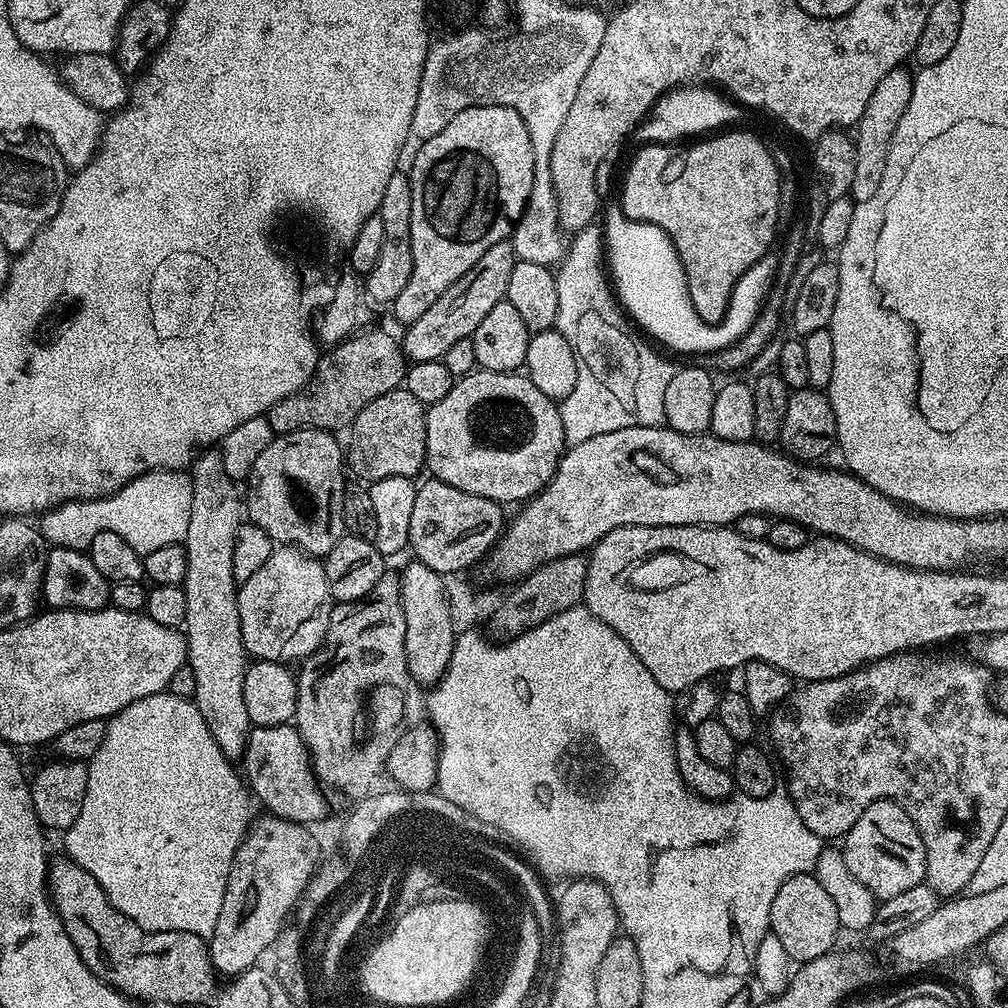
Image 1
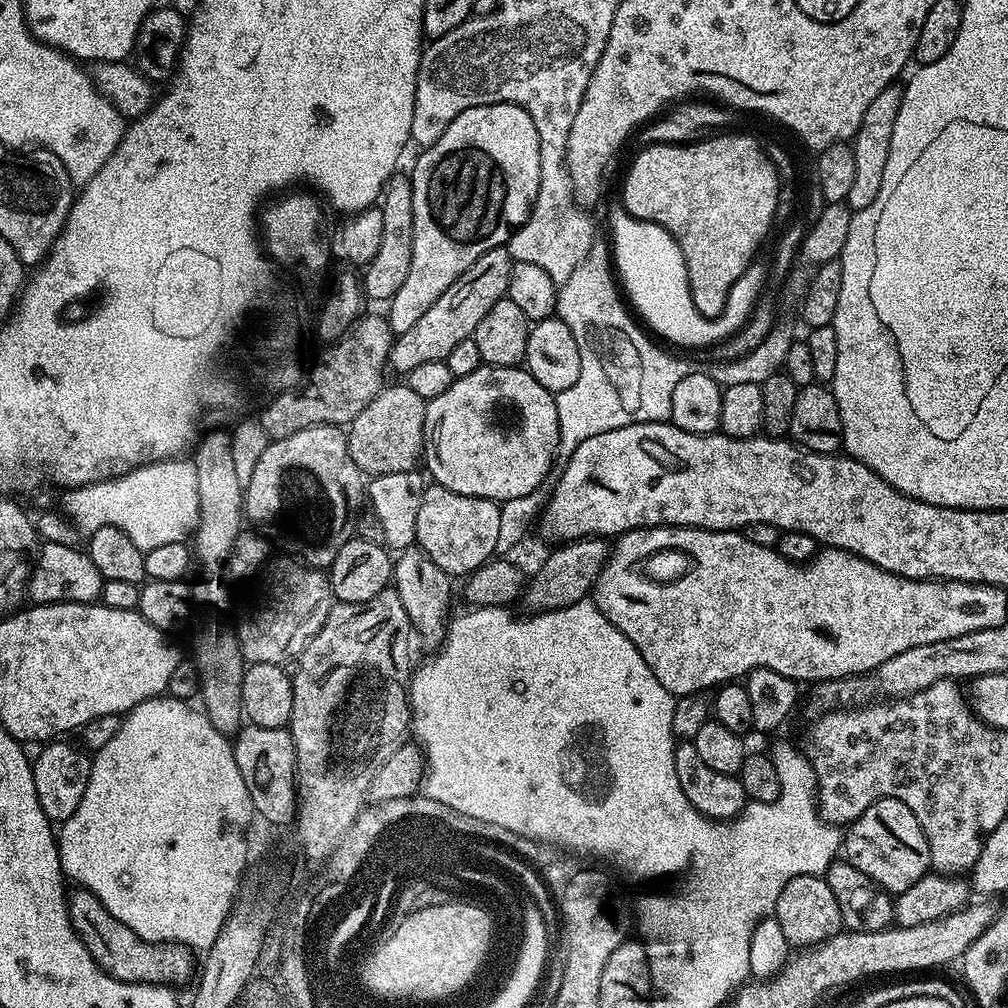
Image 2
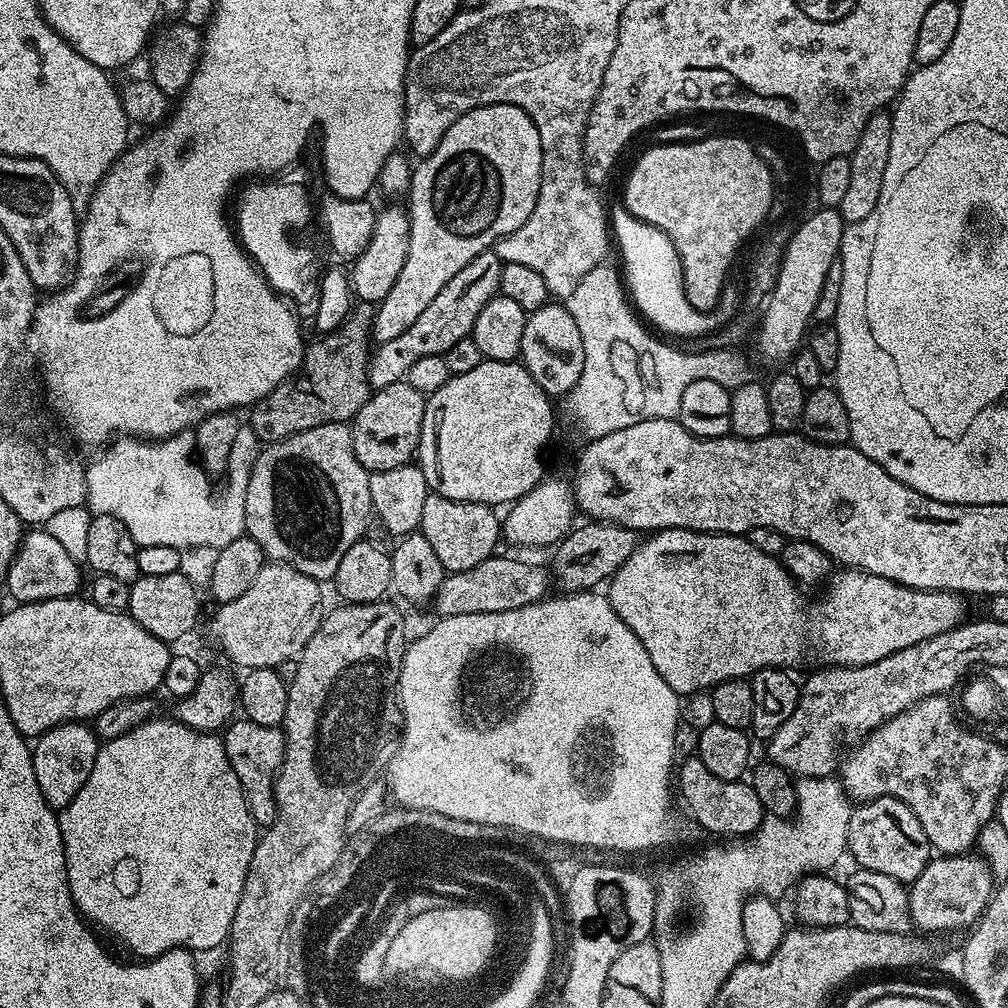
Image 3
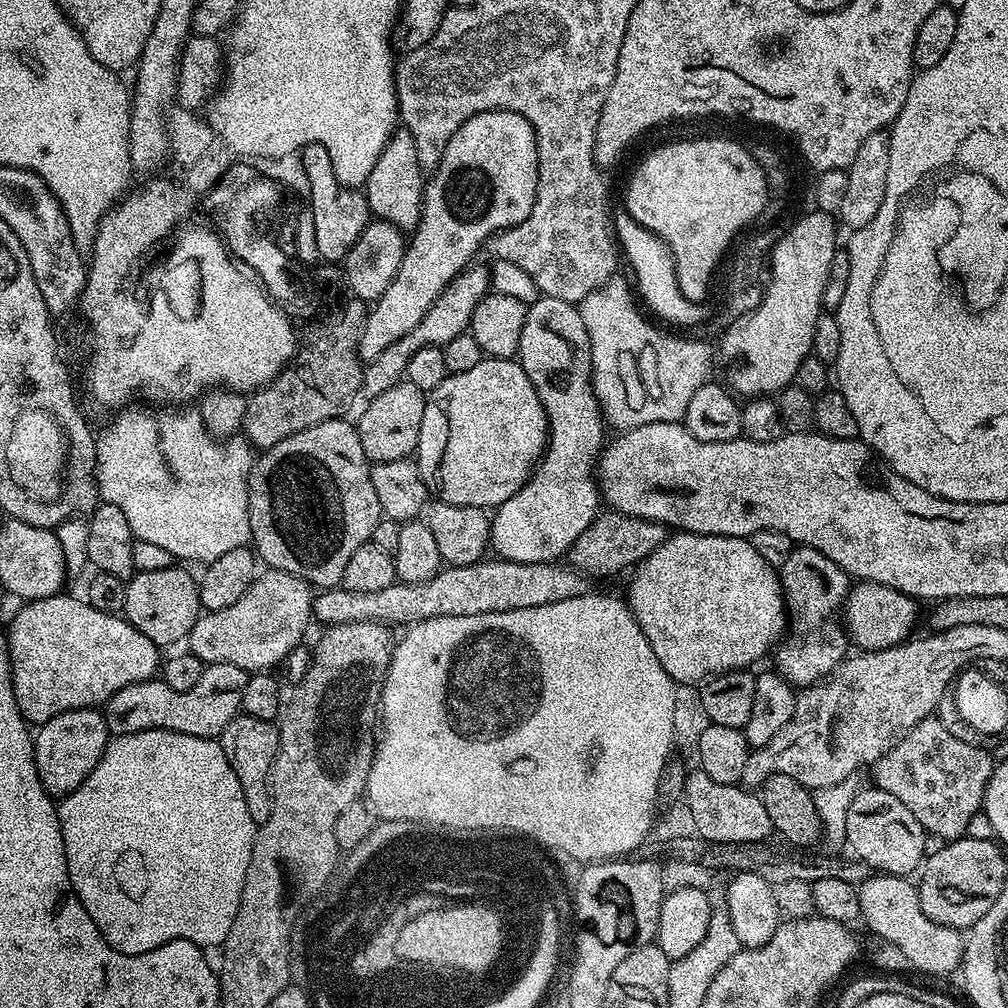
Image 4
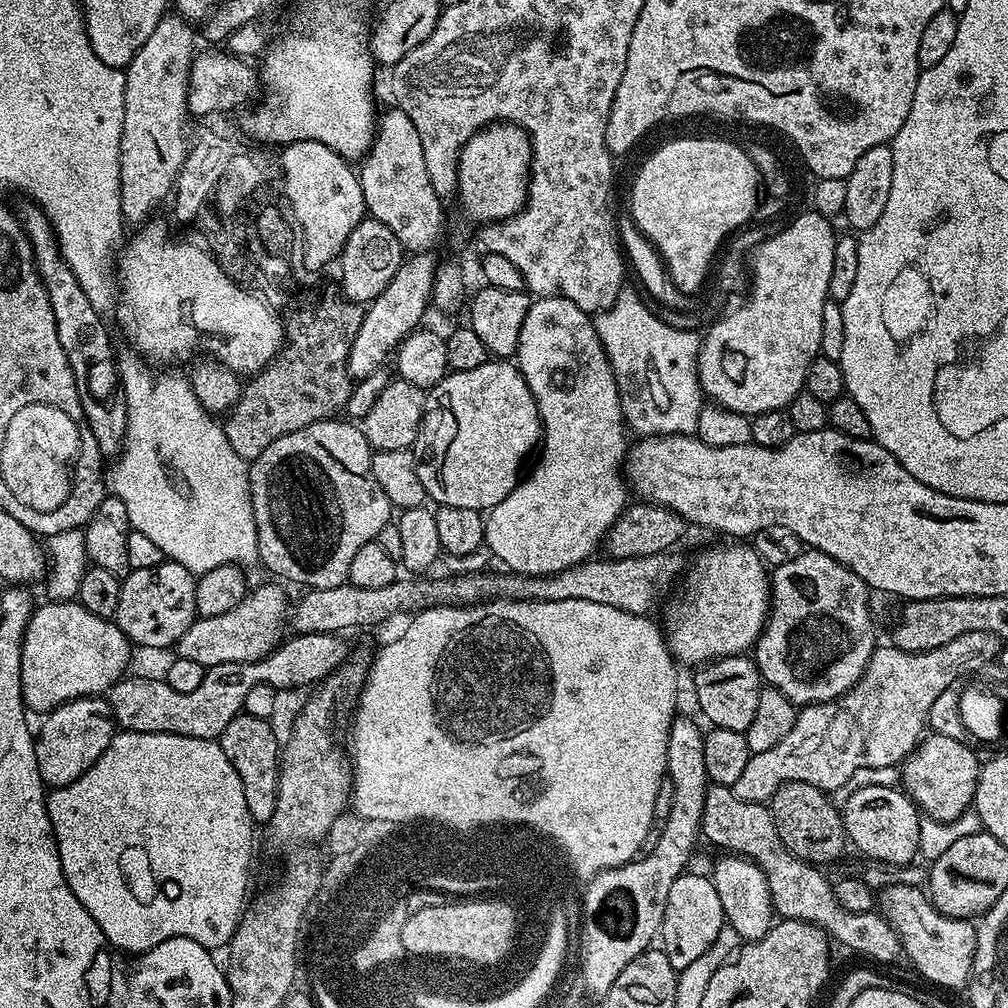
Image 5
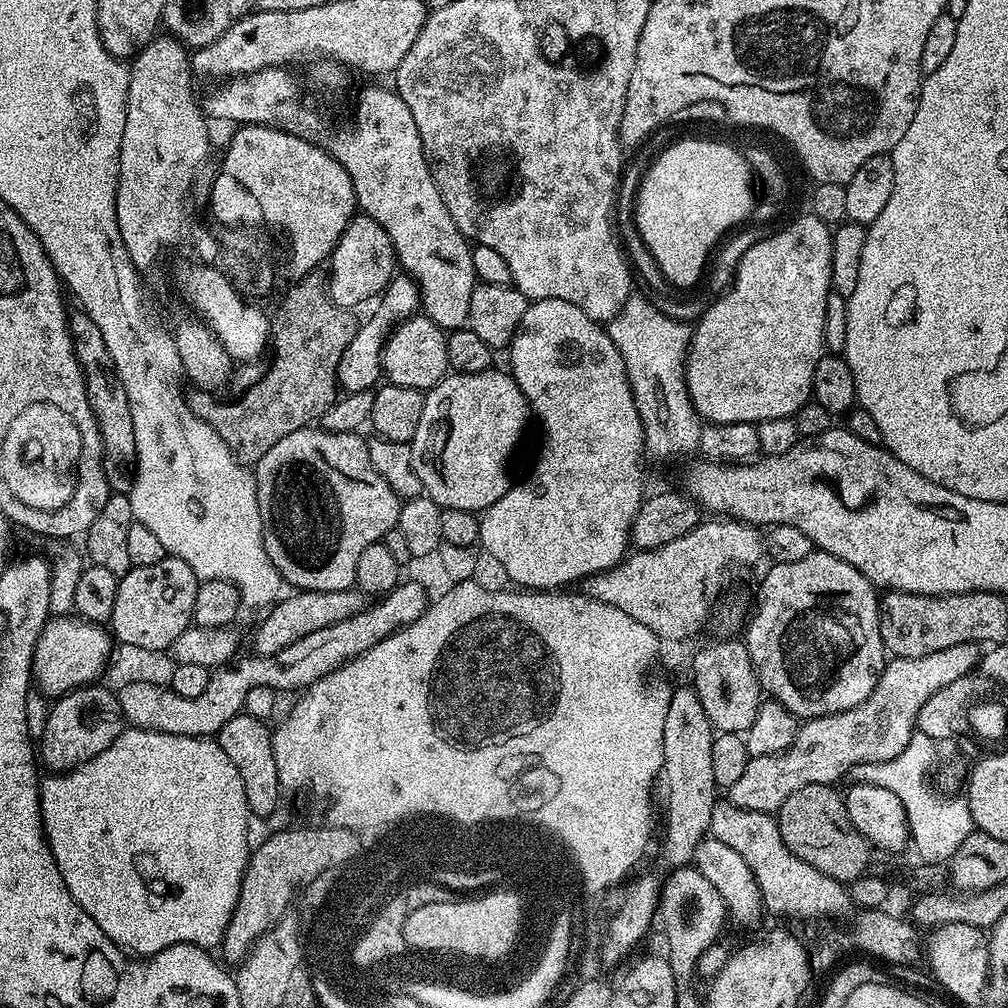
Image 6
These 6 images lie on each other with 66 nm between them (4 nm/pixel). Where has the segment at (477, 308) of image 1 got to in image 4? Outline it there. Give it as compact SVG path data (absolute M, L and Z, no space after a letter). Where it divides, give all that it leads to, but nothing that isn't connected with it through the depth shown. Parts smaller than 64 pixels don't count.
M476 262L465 268L444 287L444 292L430 306L430 310L422 318L422 322L418 322L418 326L414 326L414 330L410 330L410 334L406 334L406 338L398 338L398 342L386 346L386 350L382 350L382 354L378 354L378 358L364 364L362 392L365 397L371 398L382 394L382 390L390 390L390 386L399 384L401 380L405 379L408 371L408 359L418 350L423 348L441 349L446 342L458 338L458 334L469 331L472 315L478 302L482 302L482 298L490 291L489 265L480 263Z

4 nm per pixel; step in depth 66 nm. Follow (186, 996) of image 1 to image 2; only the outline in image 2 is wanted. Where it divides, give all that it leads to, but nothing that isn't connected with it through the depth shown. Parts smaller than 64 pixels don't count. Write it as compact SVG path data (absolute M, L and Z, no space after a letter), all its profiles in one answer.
M80 890L77 893L77 896L71 897L68 917L94 960L110 975L119 980L130 980L139 984L160 984L173 982L172 980L184 980L191 974L193 953L183 944L146 942L138 938L138 934L134 934L130 926L115 920L106 910L106 906L98 902L93 892Z

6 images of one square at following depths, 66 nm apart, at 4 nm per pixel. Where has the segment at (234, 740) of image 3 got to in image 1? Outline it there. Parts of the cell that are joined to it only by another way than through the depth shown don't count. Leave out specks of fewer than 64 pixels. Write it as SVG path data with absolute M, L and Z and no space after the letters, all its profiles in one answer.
M291 723L253 727L244 747L243 764L242 776L246 787L255 799L256 796L260 799L265 813L298 824L303 824L309 817L320 818L324 800L316 797L308 750L300 732Z

